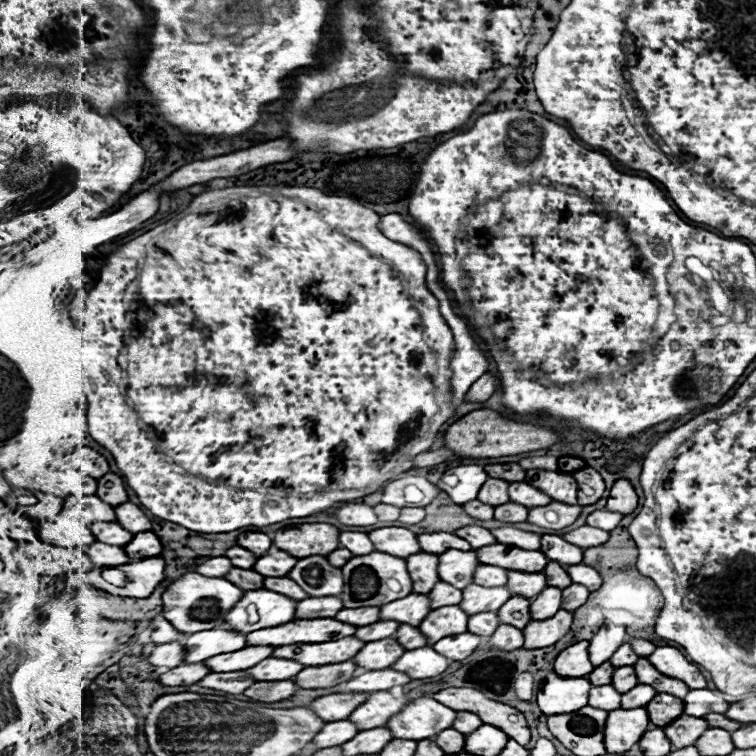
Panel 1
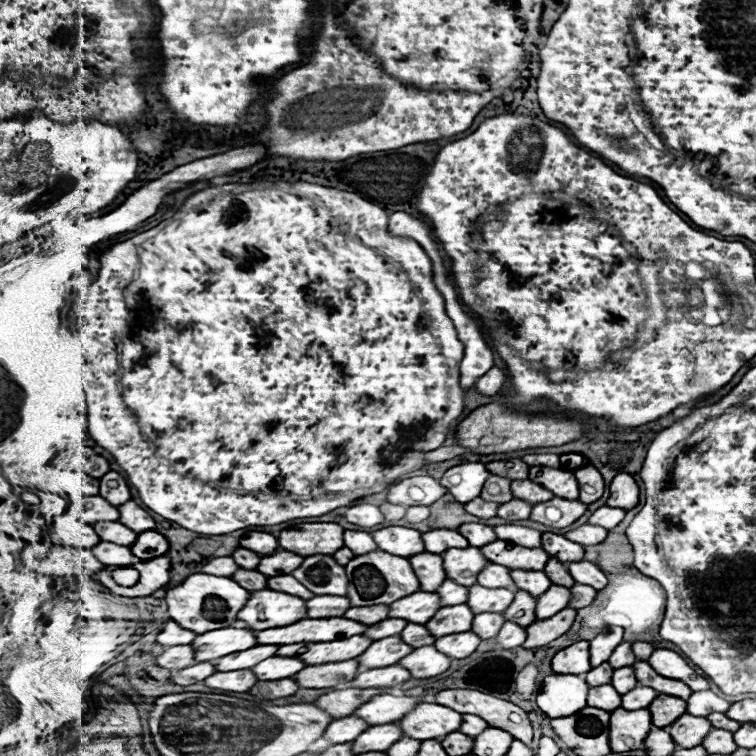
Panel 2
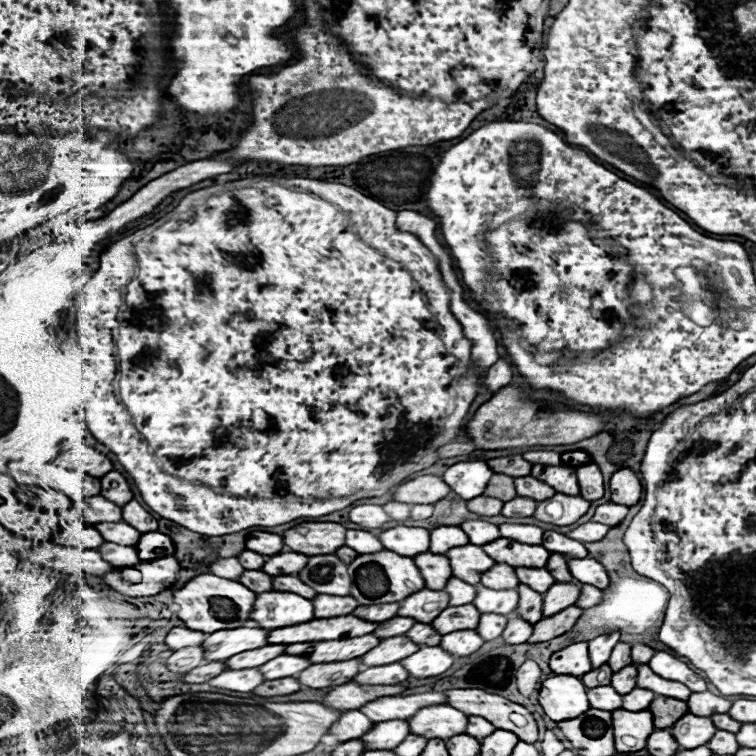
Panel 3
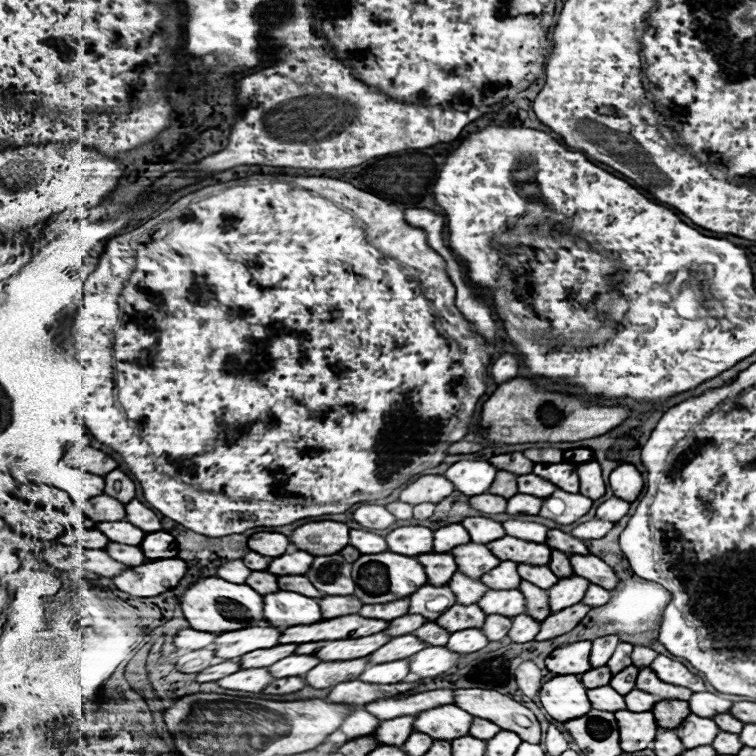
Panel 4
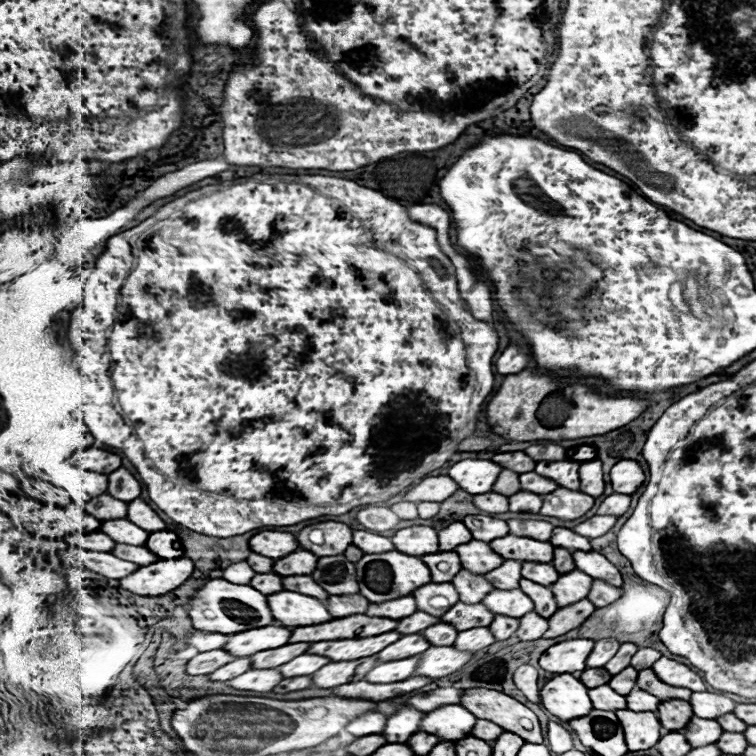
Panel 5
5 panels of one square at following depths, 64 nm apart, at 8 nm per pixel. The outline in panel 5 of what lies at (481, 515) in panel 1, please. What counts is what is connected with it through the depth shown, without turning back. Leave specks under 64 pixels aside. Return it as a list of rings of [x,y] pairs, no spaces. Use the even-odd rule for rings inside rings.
[[[488,492],[484,496],[474,496],[474,504],[488,514],[508,512],[508,496],[496,494],[496,492]]]

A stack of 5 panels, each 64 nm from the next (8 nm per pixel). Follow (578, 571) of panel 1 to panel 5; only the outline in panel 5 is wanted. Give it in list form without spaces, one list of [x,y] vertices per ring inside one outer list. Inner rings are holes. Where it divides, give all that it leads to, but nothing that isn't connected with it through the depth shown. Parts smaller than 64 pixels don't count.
[[[574,552],[574,562],[576,568],[586,572],[588,576],[592,576],[594,580],[604,580],[608,584],[614,586],[622,586],[622,574],[618,572],[618,568],[600,552]]]

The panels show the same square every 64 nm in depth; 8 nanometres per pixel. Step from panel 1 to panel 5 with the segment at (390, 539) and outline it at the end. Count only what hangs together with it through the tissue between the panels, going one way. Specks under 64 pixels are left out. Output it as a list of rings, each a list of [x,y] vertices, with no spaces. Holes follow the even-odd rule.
[[[430,526],[402,528],[392,538],[398,552],[410,556],[424,556],[424,552],[438,552],[438,532]]]

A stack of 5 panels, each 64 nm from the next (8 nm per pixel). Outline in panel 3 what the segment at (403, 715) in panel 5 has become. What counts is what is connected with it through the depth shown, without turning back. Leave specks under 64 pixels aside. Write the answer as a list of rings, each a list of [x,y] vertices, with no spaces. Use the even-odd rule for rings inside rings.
[[[390,720],[388,724],[374,724],[374,728],[360,740],[366,750],[392,750],[408,734],[408,720]]]

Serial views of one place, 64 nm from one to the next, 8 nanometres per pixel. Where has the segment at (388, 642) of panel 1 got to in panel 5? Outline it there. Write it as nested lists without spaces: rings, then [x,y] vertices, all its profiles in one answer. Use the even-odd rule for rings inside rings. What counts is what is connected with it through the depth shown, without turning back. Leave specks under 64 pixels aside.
[[[420,634],[402,636],[398,642],[386,646],[376,656],[378,656],[378,660],[402,660],[402,658],[418,656],[420,652],[424,652],[424,648],[430,648],[430,644],[428,644],[428,640],[424,640],[424,636],[420,636]]]

